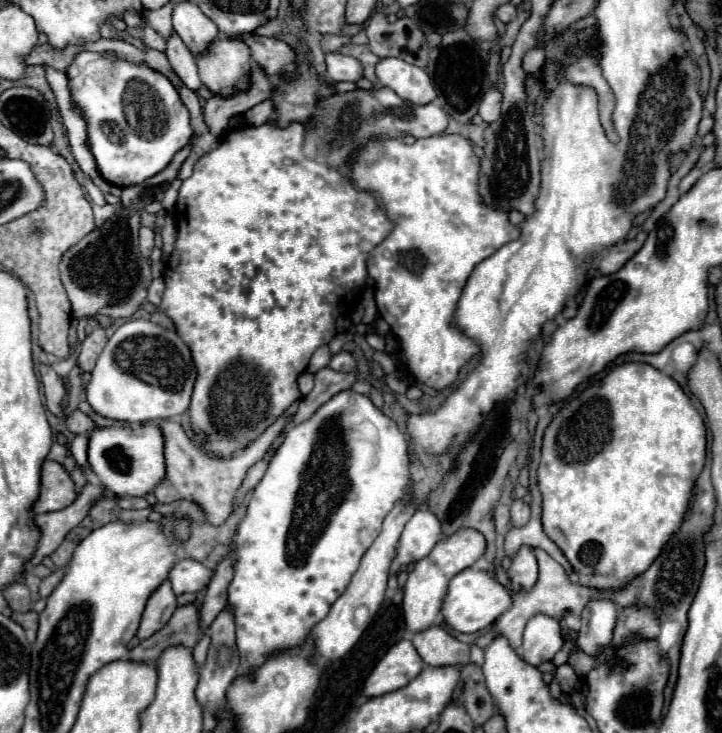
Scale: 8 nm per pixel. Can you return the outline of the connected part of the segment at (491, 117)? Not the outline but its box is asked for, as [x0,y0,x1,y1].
[479,89,501,123]

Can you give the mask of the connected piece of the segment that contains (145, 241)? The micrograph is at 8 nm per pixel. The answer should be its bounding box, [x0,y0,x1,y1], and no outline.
[139,227,155,257]

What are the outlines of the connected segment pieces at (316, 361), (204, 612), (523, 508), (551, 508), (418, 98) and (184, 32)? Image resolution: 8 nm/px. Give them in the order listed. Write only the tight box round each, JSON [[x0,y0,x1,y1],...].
[[307,345,331,373],[199,555,233,633],[511,499,531,525],[537,363,705,591],[375,59,437,105],[173,1,219,57]]

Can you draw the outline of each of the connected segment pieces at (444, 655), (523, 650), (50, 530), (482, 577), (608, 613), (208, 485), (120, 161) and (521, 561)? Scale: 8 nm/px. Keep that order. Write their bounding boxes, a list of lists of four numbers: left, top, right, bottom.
[[411,627,469,667],[519,615,565,665],[27,483,105,569],[441,569,511,633],[577,601,617,655],[155,401,299,527],[67,51,193,185],[507,547,539,591]]

